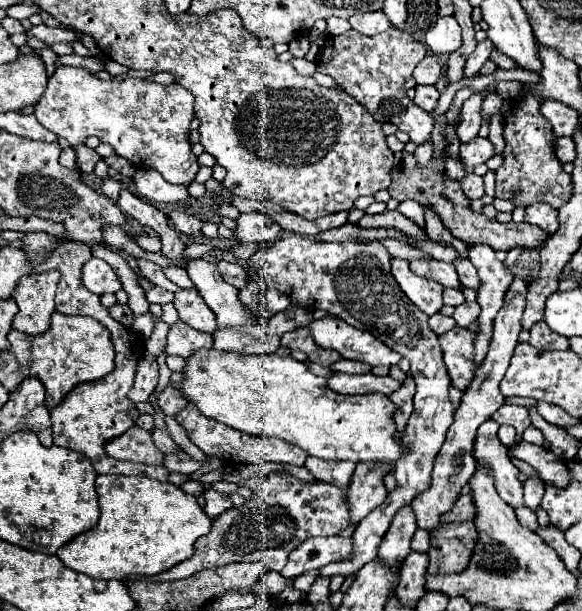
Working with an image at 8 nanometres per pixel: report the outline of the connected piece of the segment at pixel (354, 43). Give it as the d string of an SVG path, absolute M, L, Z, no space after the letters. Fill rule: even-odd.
M396 27L374 37L360 35L352 29L348 33L326 39L322 55L318 57L318 71L334 77L338 85L344 87L344 91L352 95L360 105L364 105L376 121L398 125L400 131L410 135L410 141L422 145L432 139L434 119L422 109L408 109L412 105L408 89L416 85L412 71L424 59L424 55L426 47L410 33L398 31Z

